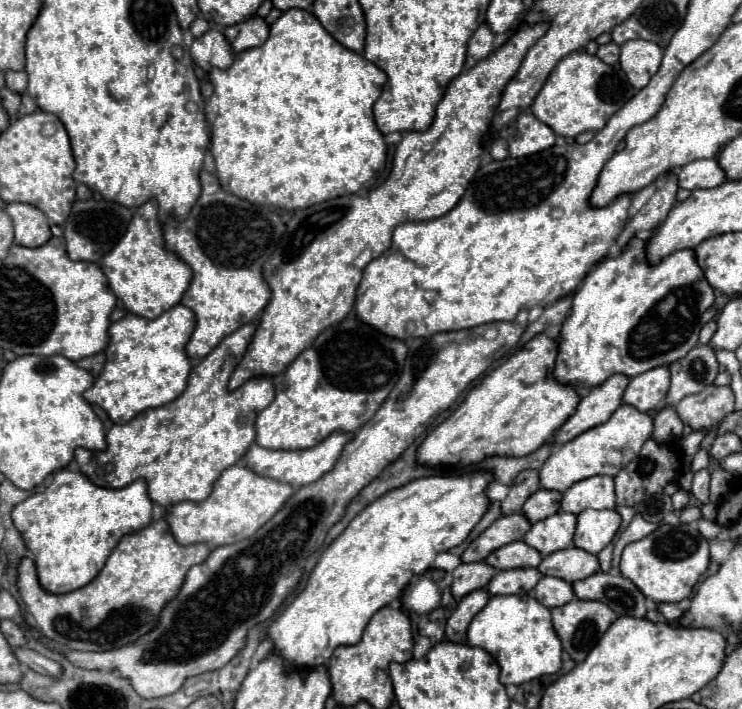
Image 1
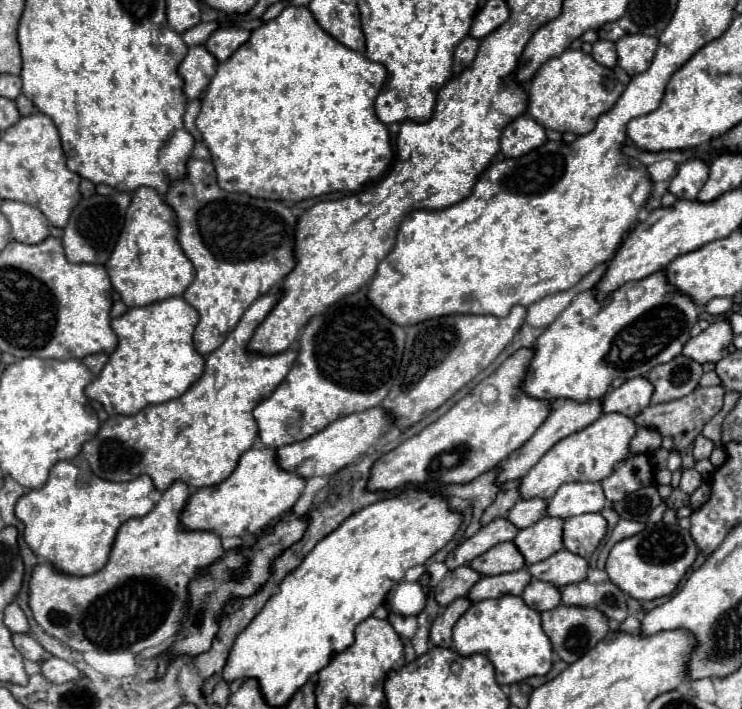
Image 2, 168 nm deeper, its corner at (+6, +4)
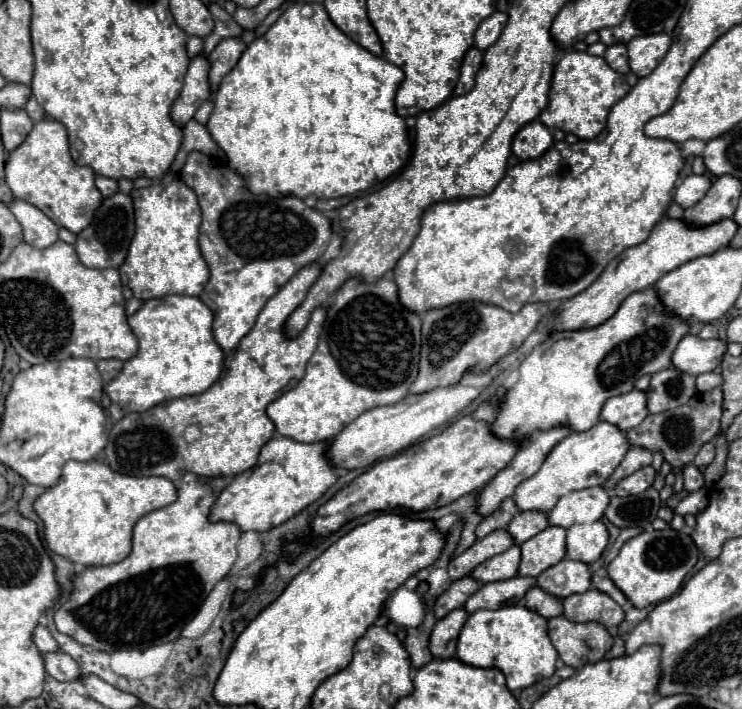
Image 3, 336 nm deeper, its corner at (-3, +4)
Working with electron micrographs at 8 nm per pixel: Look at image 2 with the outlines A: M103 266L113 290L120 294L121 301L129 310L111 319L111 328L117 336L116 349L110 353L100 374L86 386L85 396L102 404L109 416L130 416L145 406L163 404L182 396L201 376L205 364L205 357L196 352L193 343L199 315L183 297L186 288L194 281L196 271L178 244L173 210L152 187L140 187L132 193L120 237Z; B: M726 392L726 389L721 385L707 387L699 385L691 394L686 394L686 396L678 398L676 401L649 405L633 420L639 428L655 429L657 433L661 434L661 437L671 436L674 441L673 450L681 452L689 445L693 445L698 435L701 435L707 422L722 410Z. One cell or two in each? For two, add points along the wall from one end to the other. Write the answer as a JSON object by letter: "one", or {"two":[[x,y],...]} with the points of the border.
{"A":{"two":[[182,297],[180,295],[167,297],[146,305],[133,306],[129,309]]},"B":"one"}

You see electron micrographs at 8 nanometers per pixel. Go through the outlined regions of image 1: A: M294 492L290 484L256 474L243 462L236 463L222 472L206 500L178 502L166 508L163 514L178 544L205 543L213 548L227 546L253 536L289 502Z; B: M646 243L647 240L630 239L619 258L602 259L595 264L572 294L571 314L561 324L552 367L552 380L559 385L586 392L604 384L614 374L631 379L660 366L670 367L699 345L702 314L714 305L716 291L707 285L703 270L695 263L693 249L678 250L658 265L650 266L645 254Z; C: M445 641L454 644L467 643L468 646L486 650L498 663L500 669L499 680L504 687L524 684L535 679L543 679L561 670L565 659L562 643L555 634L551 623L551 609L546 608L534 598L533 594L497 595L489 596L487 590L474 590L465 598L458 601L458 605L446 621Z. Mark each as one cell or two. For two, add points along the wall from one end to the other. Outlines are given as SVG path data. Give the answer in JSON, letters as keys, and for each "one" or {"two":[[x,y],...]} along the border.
{"A":"one","B":"one","C":{"two":[[490,596],[469,622],[465,634],[466,641]]}}

